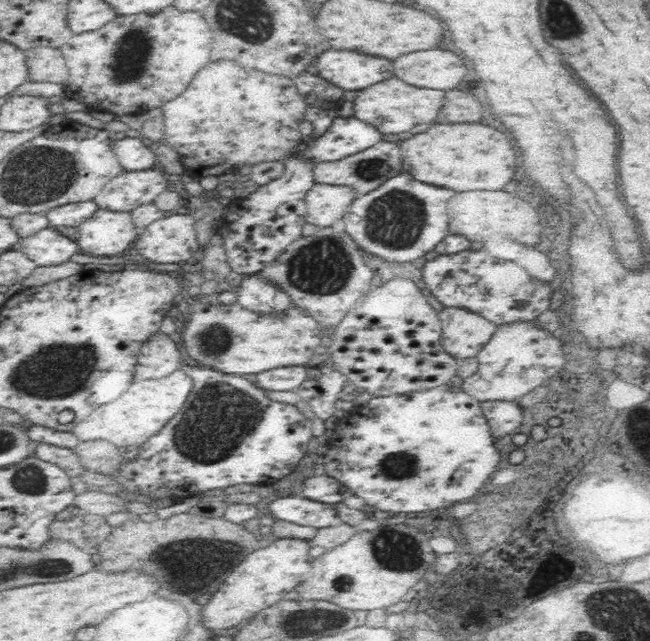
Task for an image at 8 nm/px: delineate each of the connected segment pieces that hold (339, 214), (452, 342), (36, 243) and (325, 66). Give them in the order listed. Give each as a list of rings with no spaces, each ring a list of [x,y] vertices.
[[[315,183],[304,198],[306,214],[303,219],[307,223],[307,229],[340,224],[347,208],[351,207],[351,203],[359,196],[359,192],[347,184]]]
[[[459,306],[443,307],[439,312],[442,346],[452,356],[462,360],[475,357],[486,344],[496,325],[481,314],[468,312]]]
[[[59,228],[42,229],[33,235],[21,238],[16,249],[22,251],[38,267],[56,266],[70,260],[78,252],[78,246],[68,236],[58,234]]]
[[[331,48],[318,58],[314,70],[349,95],[394,76],[390,60]]]

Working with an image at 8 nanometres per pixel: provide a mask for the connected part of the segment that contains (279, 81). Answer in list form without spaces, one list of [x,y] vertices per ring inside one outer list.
[[[221,59],[204,66],[188,88],[174,100],[162,106],[164,110],[163,142],[178,153],[183,166],[183,180],[187,177],[215,177],[242,164],[276,162],[290,157],[304,138],[298,125],[306,116],[305,102],[294,87],[293,78],[276,73],[274,69],[245,66],[238,60]]]

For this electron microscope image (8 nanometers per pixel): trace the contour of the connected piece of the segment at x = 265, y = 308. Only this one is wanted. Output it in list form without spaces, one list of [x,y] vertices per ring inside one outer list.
[[[260,272],[241,276],[236,296],[240,305],[254,312],[282,312],[293,305],[290,294]]]

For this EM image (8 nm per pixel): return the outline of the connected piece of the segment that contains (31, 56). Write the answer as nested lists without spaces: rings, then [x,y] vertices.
[[[38,48],[29,50],[28,58],[29,80],[65,83],[68,69],[64,63],[61,50]]]

